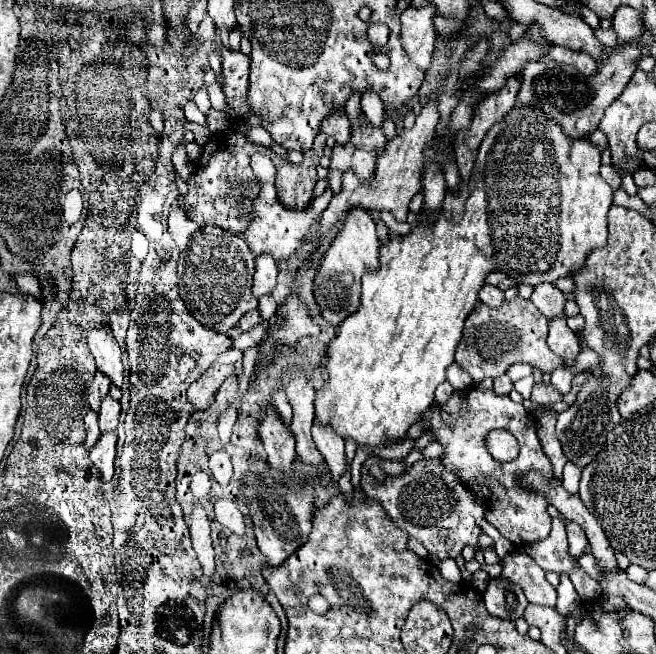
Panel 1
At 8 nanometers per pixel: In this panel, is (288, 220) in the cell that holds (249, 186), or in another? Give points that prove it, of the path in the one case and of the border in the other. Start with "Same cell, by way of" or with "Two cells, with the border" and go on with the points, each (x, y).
Two cells, with the border (244, 234), (253, 222), (254, 211), (252, 207), (260, 193), (260, 181), (256, 178), (251, 167), (251, 157), (255, 153), (266, 153)

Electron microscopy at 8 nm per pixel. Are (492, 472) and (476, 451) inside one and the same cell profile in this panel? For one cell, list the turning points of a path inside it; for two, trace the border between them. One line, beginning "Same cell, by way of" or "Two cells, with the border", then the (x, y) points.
Same cell, by way of (485, 463)

